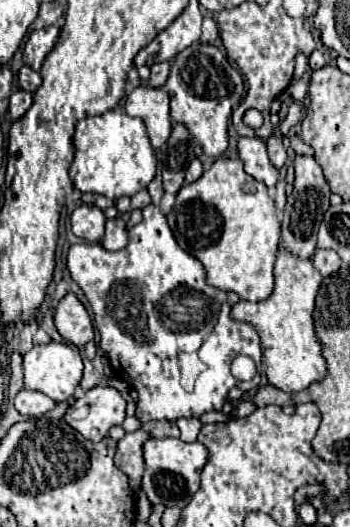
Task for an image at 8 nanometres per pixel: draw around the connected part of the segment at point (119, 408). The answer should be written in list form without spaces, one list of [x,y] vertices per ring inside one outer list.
[[[96,386],[92,390],[86,390],[84,398],[78,400],[78,404],[88,406],[88,414],[78,416],[76,404],[72,404],[66,410],[66,422],[78,430],[84,438],[92,442],[100,442],[102,438],[108,436],[108,430],[112,426],[118,426],[124,422],[124,410],[126,410],[126,400],[122,394],[112,388],[112,386]]]

